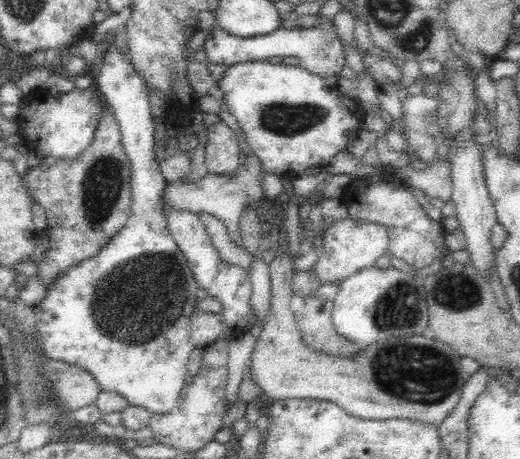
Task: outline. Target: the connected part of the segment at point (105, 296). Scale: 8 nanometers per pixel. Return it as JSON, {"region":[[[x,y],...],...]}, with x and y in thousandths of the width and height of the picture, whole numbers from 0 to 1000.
{"region":[[[219,98],[212,100],[202,118],[192,118],[190,129],[188,187],[185,194],[194,203],[198,218],[208,224],[208,231],[219,244],[219,255],[231,275],[235,292],[235,316],[238,318],[240,333],[244,333],[244,344],[248,344],[254,425],[252,471],[248,471],[248,481],[240,488],[240,495],[233,497],[233,503],[225,505],[225,512],[217,514],[215,523],[202,538],[194,540],[183,558],[152,569],[152,575],[137,580],[129,593],[113,597],[110,610],[102,610],[102,619],[92,630],[90,647],[65,671],[69,710],[83,760],[87,760],[90,776],[98,778],[98,784],[152,795],[152,800],[163,804],[183,821],[183,828],[190,834],[192,852],[221,852],[240,865],[248,882],[279,887],[292,900],[319,900],[337,885],[348,858],[348,847],[358,837],[356,817],[360,815],[360,806],[356,795],[363,784],[363,771],[377,758],[365,739],[365,693],[367,686],[379,680],[383,662],[379,636],[383,636],[385,623],[379,621],[379,608],[371,601],[371,586],[367,586],[360,560],[340,538],[338,525],[333,523],[323,501],[323,481],[319,479],[319,466],[315,466],[315,447],[312,444],[312,429],[315,427],[315,412],[321,399],[310,377],[308,353],[298,344],[300,329],[294,325],[296,255],[290,251],[290,231],[287,229],[285,198],[277,185],[277,174],[263,153],[260,153],[248,122],[225,111],[225,102]]]}

